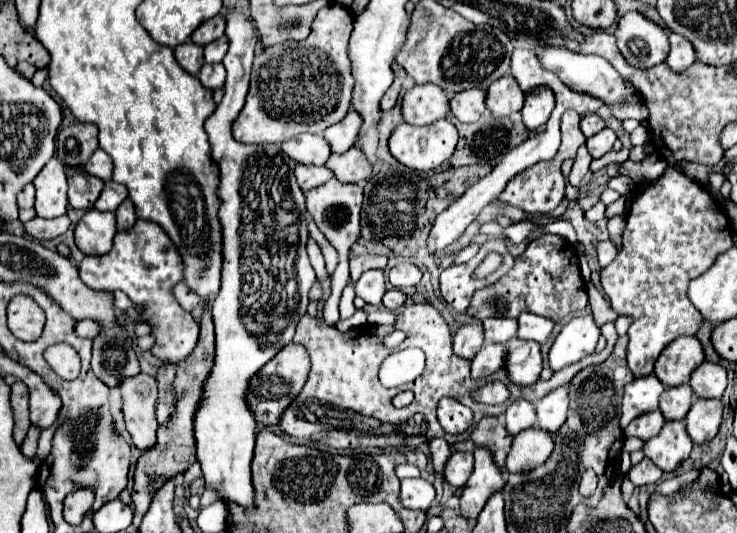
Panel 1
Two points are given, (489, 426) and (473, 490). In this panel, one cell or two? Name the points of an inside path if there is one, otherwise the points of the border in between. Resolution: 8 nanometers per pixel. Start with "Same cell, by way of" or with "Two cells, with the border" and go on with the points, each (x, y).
Two cells, with the border (476, 447), (485, 447), (491, 450), (492, 457), (494, 457), (496, 465), (499, 465), (499, 468), (503, 472), (505, 472)

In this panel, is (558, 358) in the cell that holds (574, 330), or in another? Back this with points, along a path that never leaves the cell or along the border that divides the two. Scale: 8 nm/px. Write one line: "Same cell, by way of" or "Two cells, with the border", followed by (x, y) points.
Same cell, by way of (563, 344)

